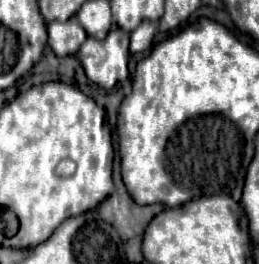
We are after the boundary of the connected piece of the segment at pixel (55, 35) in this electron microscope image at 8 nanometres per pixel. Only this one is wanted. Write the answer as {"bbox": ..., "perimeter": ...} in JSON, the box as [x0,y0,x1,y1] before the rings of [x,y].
{"bbox":[48,16,88,56],"perimeter":[[[76,16],[68,18],[66,22],[48,22],[48,44],[56,52],[56,56],[70,56],[76,54],[80,44],[88,38],[84,28],[78,24]]]}

